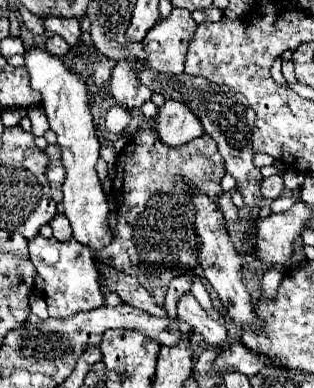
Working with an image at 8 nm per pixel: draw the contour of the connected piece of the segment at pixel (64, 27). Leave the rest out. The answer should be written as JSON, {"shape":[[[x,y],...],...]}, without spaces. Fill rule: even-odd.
{"shape":[[[57,17],[53,19],[43,19],[45,21],[45,29],[55,33],[55,35],[61,35],[71,47],[79,45],[81,41],[81,27],[79,27],[79,21],[59,21]]]}

